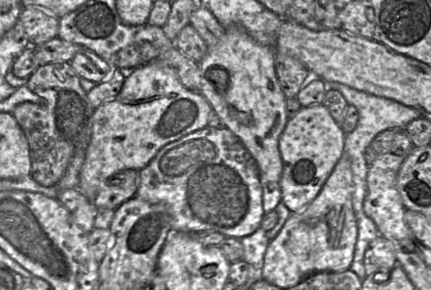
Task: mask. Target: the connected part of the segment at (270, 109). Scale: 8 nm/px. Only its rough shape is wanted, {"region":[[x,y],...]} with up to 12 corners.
{"region":[[230,26],[200,94],[254,158],[265,213],[281,201],[289,119],[275,50]]}

